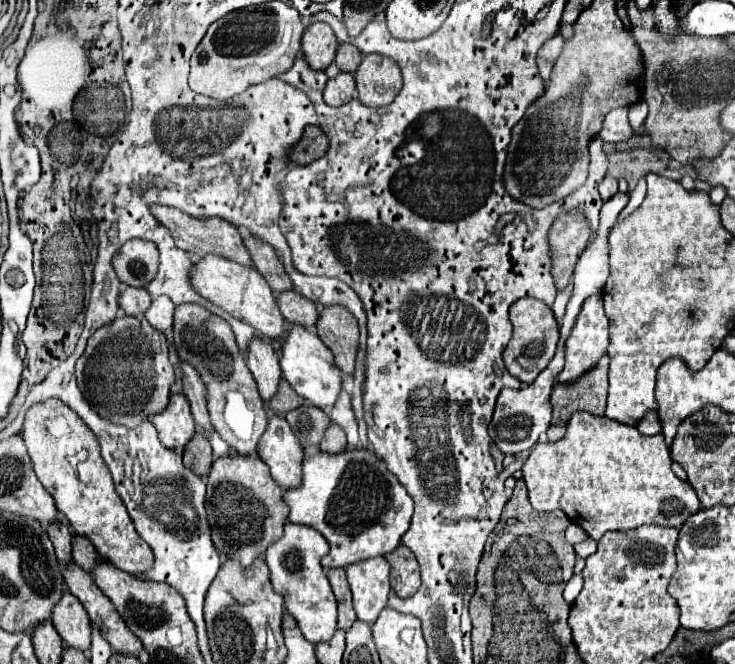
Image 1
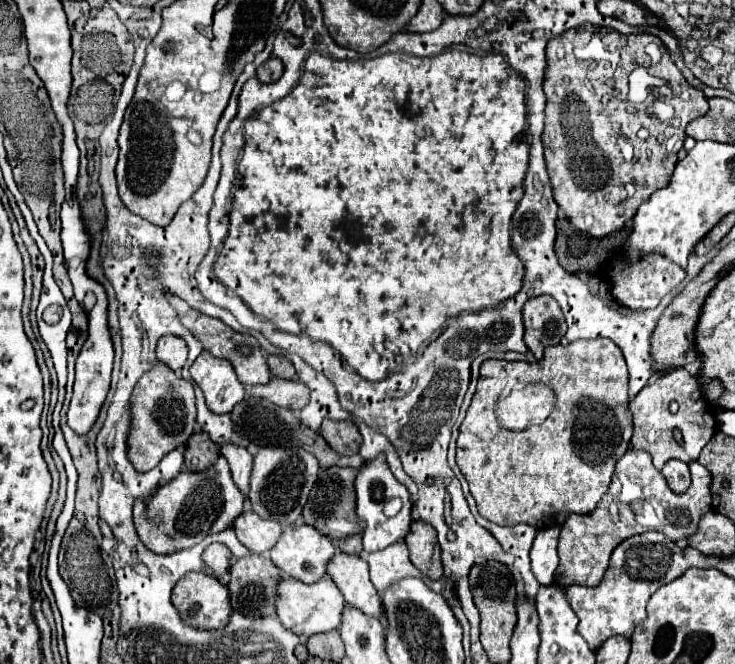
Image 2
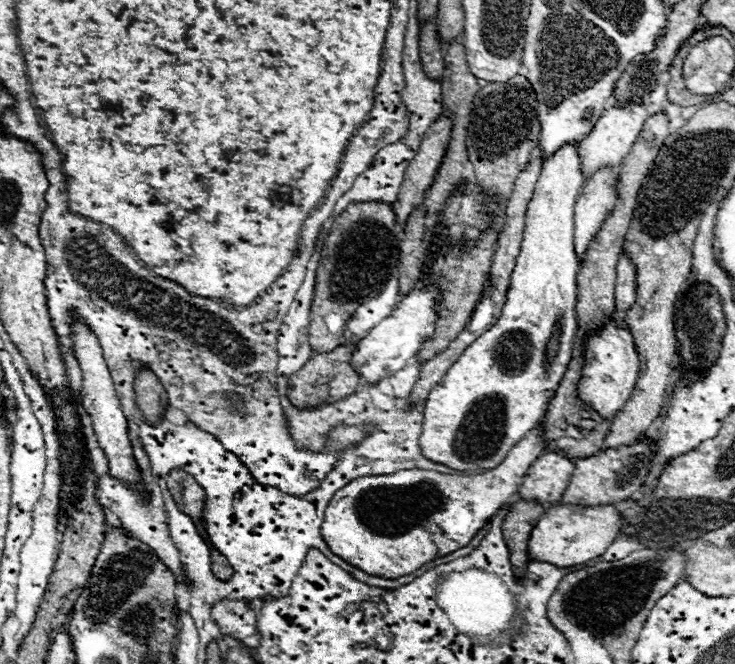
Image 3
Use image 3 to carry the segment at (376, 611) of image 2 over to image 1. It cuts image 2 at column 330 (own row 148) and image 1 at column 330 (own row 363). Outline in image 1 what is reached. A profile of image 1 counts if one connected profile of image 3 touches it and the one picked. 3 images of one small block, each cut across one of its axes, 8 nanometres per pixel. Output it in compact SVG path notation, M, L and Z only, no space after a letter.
M344 450L342 454L318 452L304 460L302 486L284 492L290 506L288 520L318 530L330 544L324 568L346 568L348 564L392 552L410 526L412 498L406 488L388 474L386 466L368 450Z

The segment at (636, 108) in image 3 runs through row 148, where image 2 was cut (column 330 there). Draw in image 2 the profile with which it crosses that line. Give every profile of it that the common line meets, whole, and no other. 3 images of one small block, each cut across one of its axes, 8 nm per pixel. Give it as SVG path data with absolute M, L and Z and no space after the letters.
M282 576L276 586L274 608L276 608L276 614L278 614L280 622L284 624L284 628L292 630L294 634L312 636L312 634L330 632L330 630L338 628L342 610L344 610L344 598L328 576L324 576L324 578L320 578L320 582L312 582L312 584L304 584L296 578Z

